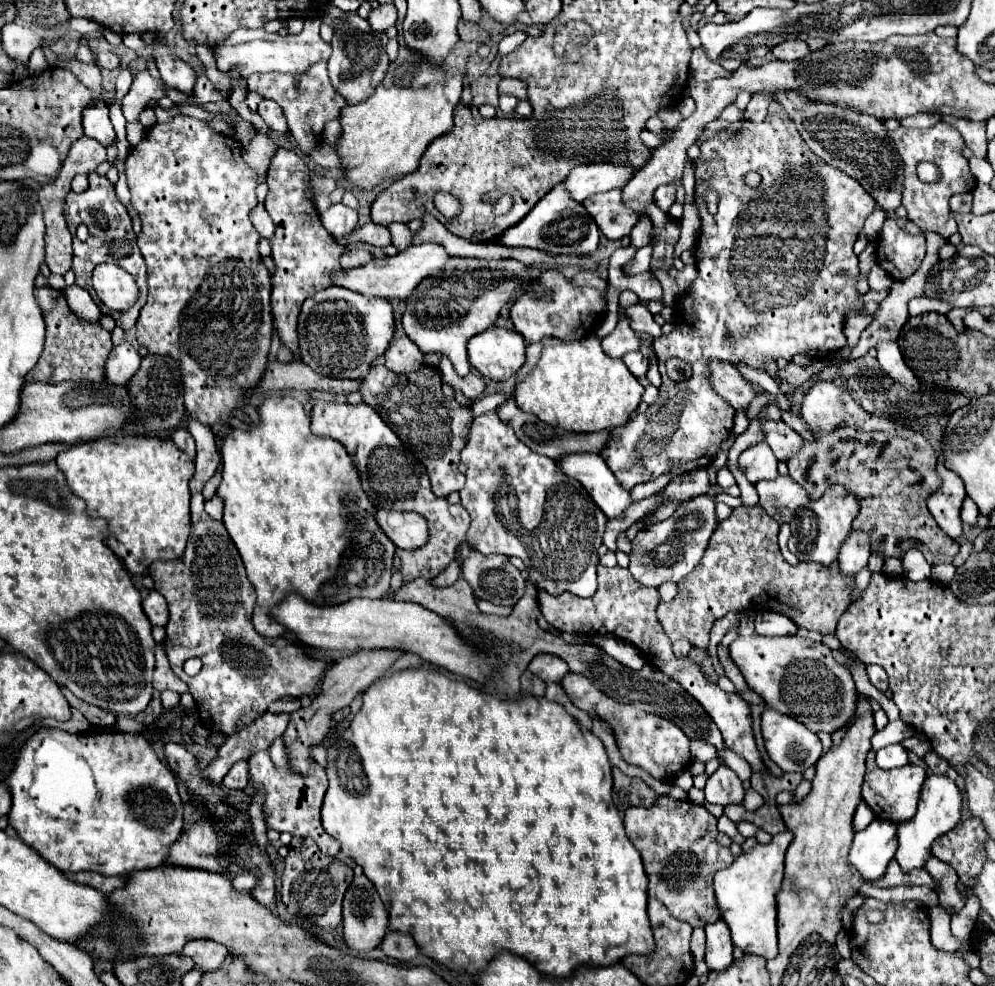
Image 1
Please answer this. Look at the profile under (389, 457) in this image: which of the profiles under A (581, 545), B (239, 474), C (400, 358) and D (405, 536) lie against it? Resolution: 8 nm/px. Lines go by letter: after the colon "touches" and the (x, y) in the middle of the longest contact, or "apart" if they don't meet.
A: touches (469, 518)
B: touches (350, 457)
C: apart
D: touches (416, 513)

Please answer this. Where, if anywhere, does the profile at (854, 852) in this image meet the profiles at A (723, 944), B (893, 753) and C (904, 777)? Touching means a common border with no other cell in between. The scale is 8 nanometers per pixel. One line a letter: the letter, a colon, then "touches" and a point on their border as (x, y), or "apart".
A: apart
B: apart
C: touches (886, 819)

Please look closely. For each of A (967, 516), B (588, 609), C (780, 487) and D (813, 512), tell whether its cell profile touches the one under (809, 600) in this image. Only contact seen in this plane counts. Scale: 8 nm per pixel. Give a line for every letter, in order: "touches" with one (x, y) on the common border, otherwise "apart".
A: apart
B: touches (660, 624)
C: touches (768, 514)
D: touches (818, 563)

